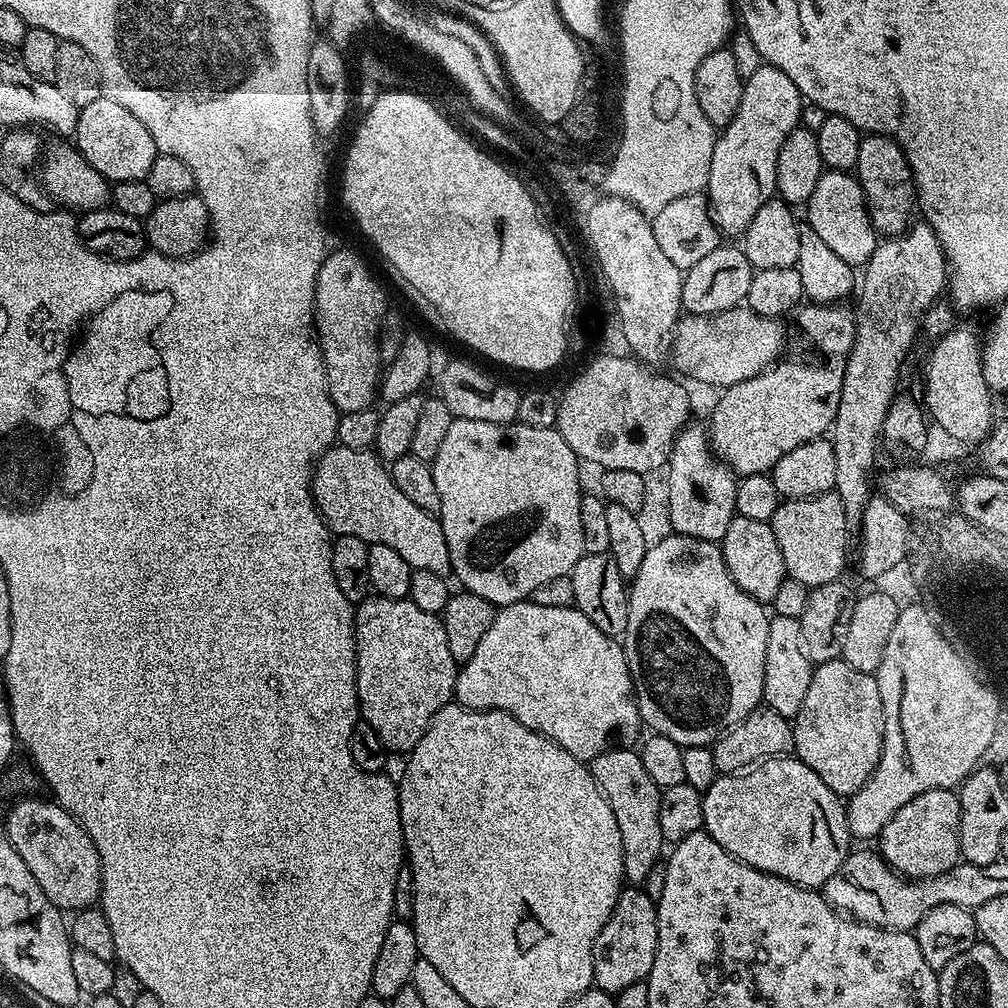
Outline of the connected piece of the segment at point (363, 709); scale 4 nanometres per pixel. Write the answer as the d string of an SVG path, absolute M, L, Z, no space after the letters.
M370 594L365 600L359 601L355 605L354 611L356 613L356 697L360 703L360 720L370 725L374 734L378 734L378 738L382 738L384 747L388 749L389 753L407 754L414 746L418 746L418 742L422 738L426 726L434 718L434 714L438 714L438 710L442 710L449 704L456 691L458 665L456 659L450 654L450 645L446 642L443 619L434 614L426 614L426 610L418 610L418 606L414 606L414 602L407 598L395 600L375 594Z

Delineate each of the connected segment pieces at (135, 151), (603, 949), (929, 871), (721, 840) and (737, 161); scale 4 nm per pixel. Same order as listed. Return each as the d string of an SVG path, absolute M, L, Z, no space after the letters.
M103 94L80 110L74 146L84 155L86 162L109 182L147 180L150 166L154 166L154 158L158 154L154 138L150 138L150 130L146 130L130 110L118 106L118 102Z
M628 886L621 891L606 926L602 926L592 947L592 983L600 991L615 994L626 990L626 986L647 981L658 942L656 906L657 901L649 898L643 887Z
M931 788L926 794L918 794L918 798L906 802L906 806L902 806L902 810L898 810L898 814L894 814L880 831L878 851L895 872L909 880L925 880L961 863L959 795L951 788Z
M791 755L761 760L739 774L717 775L702 795L703 831L708 832L710 838L722 846L722 850L766 874L816 890L840 871L842 862L848 857L850 837L845 801L834 790L830 790L830 786L818 778L818 774L814 774L810 766Z
M761 63L754 74L750 74L744 80L742 98L738 102L738 110L734 118L717 135L716 145L710 158L710 174L708 175L708 187L706 195L708 198L708 208L712 212L712 221L716 223L717 229L725 237L739 237L750 226L754 214L762 210L762 206L767 200L776 196L776 171L778 170L778 150L782 150L782 142L800 124L800 109L802 107L802 97L798 86L782 74L774 66Z

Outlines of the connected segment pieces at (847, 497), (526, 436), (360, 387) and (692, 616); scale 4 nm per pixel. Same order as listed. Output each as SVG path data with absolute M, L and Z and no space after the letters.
M916 223L905 228L899 236L890 236L877 243L874 254L870 254L868 263L863 265L862 279L858 284L860 301L854 304L856 337L844 367L842 398L838 402L838 414L830 429L830 439L834 446L834 463L838 470L834 490L838 498L842 498L842 506L846 506L846 522L852 530L859 529L870 499L868 475L876 464L876 443L881 443L888 407L898 395L896 383L900 380L900 367L903 366L904 359L907 358L908 351L916 340L916 332L918 336L918 321L921 321L925 312L941 299L948 279L944 251L936 238L936 232L929 224Z
M453 419L431 465L440 499L438 519L450 550L450 572L460 579L463 591L478 594L478 598L486 598L486 602L497 606L519 604L543 583L569 575L585 555L580 513L581 465L555 427L535 428L519 422L501 426Z
M338 248L329 251L318 270L314 332L324 356L324 373L330 398L341 413L366 410L373 407L377 399L382 375L380 323L390 304L384 301L383 286L360 261L359 254Z
M668 534L665 540L660 540L649 547L646 558L642 558L642 566L638 566L638 574L631 577L630 591L628 593L628 621L626 622L626 630L622 637L622 643L624 646L624 657L628 663L628 669L632 675L632 687L636 694L636 704L640 708L640 718L645 725L648 724L652 727L653 733L665 736L674 741L675 744L681 745L684 748L698 747L700 745L711 745L715 741L717 736L728 731L729 728L733 728L742 718L749 716L755 708L761 707L764 698L764 671L766 670L766 634L768 633L768 622L770 619L770 612L765 605L760 604L754 598L750 598L750 594L746 594L738 585L734 582L734 578L730 578L730 570L726 570L726 562L724 561L724 555L720 549L719 543L710 540L699 540L698 538L690 538L689 536L678 536L675 534Z

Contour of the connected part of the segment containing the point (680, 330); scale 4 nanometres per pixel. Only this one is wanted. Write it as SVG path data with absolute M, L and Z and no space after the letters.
M747 306L709 316L681 315L672 332L670 364L672 360L681 377L689 376L700 384L713 384L716 390L746 382L781 359L784 323L783 319L763 316Z

